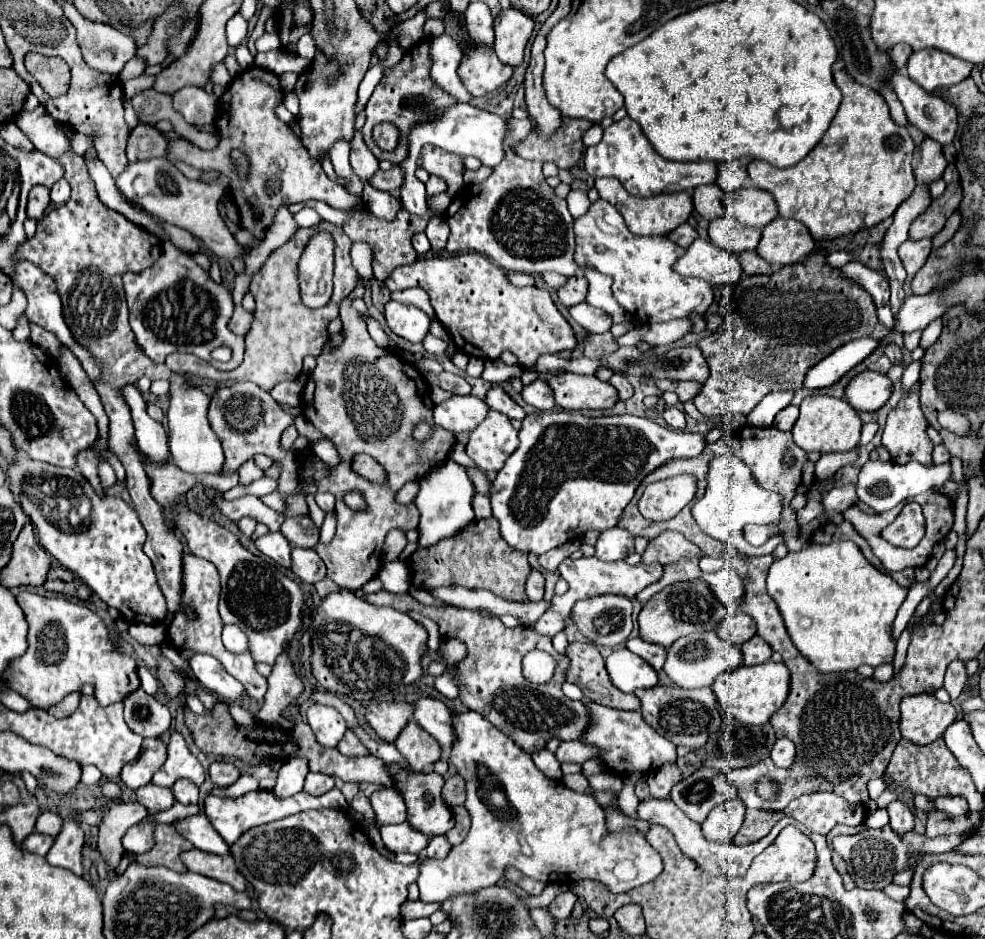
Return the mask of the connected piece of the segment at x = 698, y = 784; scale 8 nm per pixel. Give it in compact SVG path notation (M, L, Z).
M696 770L692 776L678 782L672 792L670 800L694 822L702 824L708 816L708 812L726 802L736 798L738 792L734 786L726 782L726 776L718 770Z

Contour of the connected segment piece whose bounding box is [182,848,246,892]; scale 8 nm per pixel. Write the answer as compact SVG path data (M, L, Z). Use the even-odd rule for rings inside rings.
M194 848L188 852L182 852L182 862L188 866L190 872L208 876L208 878L218 880L218 882L226 882L238 892L246 890L246 878L240 874L232 854L216 856L216 854L202 852L202 850Z

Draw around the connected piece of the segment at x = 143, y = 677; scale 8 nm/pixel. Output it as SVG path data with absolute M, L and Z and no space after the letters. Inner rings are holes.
M140 666L137 672L143 690L148 692L150 696L156 696L156 692L158 692L158 680L156 680L156 676L146 666Z

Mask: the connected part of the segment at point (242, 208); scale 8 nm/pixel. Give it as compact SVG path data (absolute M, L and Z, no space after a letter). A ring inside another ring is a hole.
M250 68L240 74L218 100L218 118L214 122L220 142L214 150L204 151L184 144L182 138L170 140L170 162L182 160L202 172L220 172L228 176L232 202L240 212L240 226L248 230L256 240L264 240L266 230L272 226L274 216L280 206L290 206L306 200L322 200L336 210L360 208L362 200L348 194L340 184L330 180L318 160L314 160L302 142L292 134L288 124L274 116L274 106L282 102L282 88L276 74L264 68ZM233 148L244 150L250 160L250 176L240 180L236 176L234 164L230 162Z

